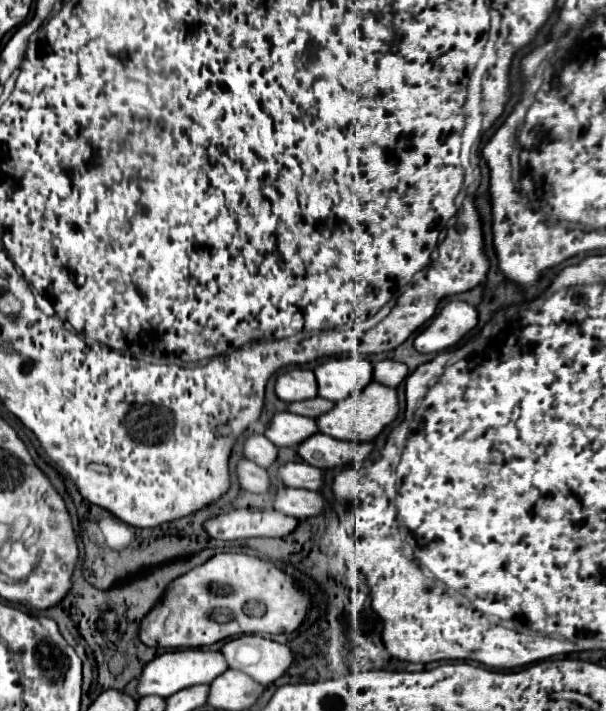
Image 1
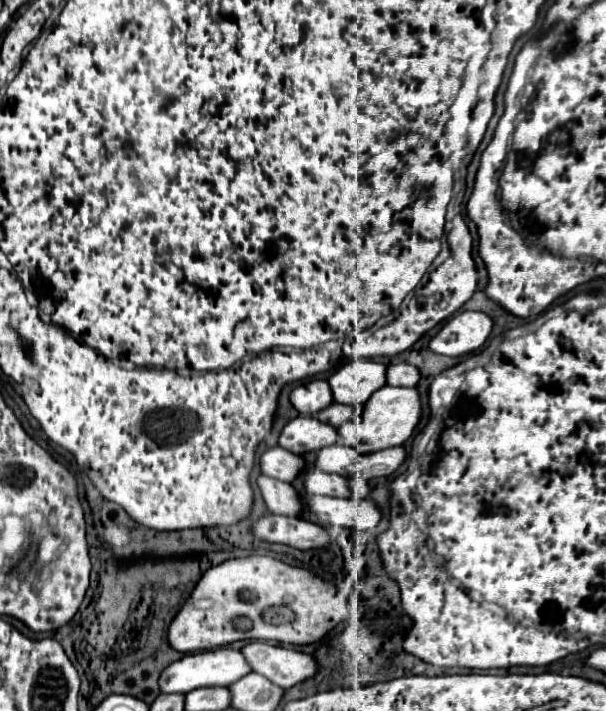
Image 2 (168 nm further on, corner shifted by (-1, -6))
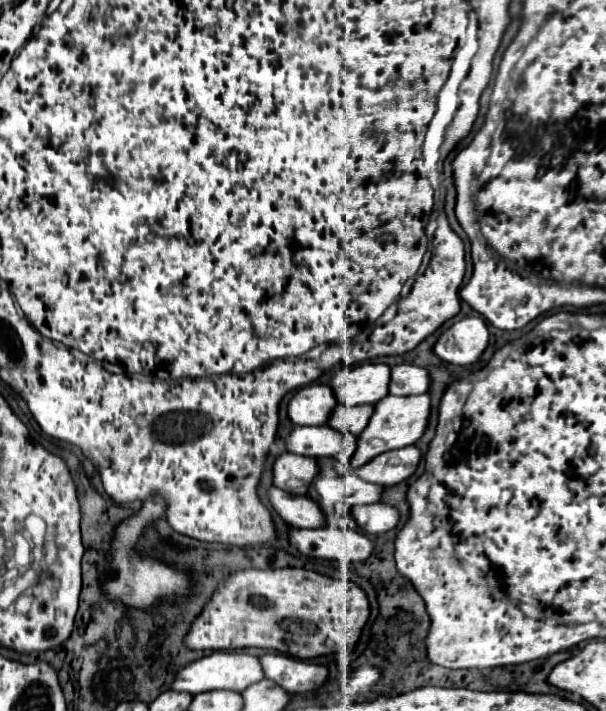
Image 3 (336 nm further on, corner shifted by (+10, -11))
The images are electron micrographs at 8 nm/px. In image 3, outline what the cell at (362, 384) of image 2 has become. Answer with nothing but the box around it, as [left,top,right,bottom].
[332,363,390,405]

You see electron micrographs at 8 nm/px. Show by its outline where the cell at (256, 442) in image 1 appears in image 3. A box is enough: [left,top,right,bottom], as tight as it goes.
[272,453,318,495]

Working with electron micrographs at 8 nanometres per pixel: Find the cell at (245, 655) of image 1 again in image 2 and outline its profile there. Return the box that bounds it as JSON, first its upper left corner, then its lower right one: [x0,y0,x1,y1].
[241,642,317,688]

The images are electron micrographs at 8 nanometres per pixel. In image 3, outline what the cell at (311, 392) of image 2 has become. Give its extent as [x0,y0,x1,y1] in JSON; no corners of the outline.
[288,385,336,425]

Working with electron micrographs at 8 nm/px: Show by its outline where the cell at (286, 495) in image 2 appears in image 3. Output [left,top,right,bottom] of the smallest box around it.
[268,487,324,527]

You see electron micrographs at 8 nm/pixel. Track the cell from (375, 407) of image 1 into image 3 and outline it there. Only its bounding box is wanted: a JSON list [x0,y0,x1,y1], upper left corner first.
[352,393,430,467]

